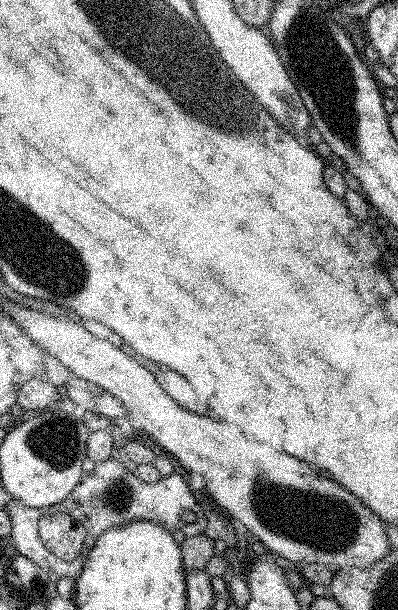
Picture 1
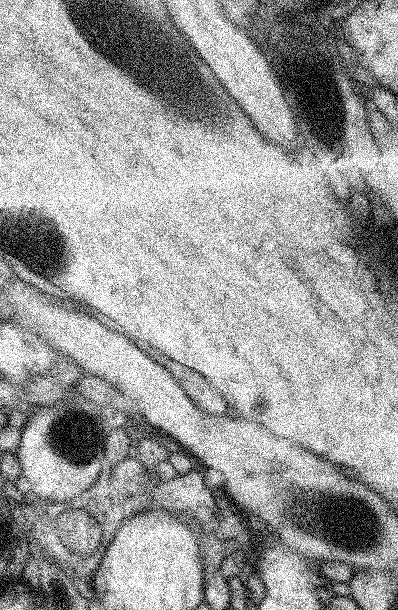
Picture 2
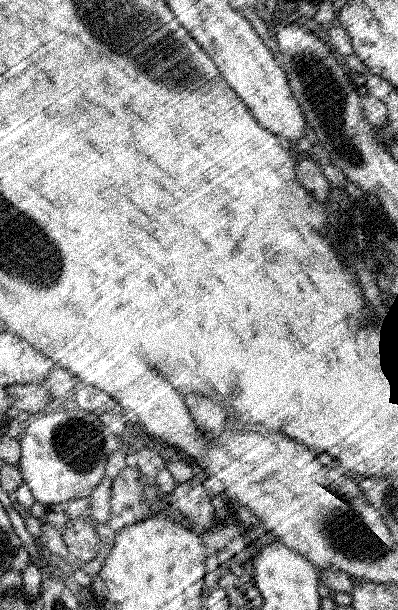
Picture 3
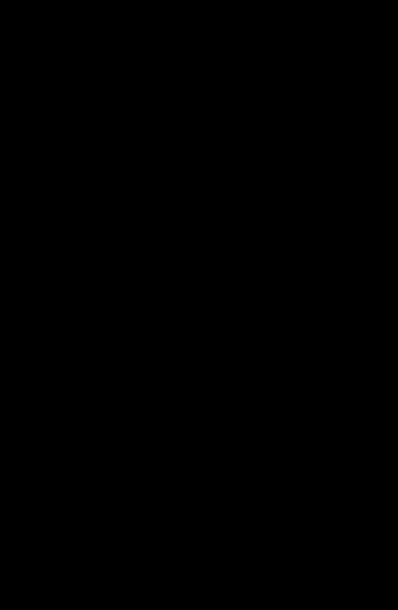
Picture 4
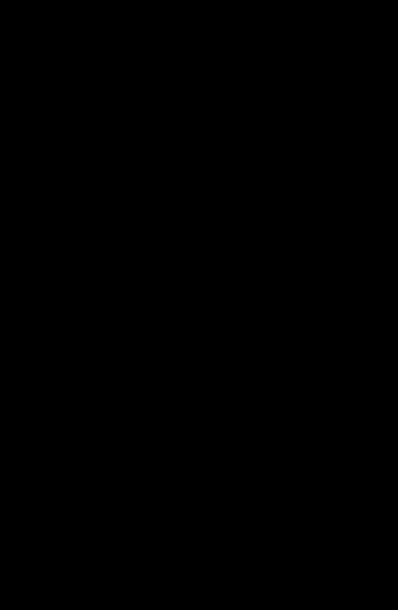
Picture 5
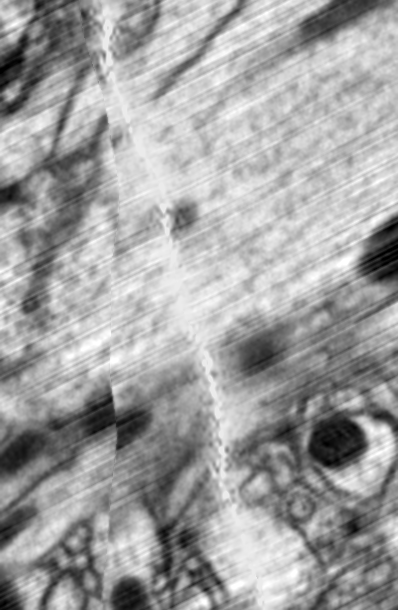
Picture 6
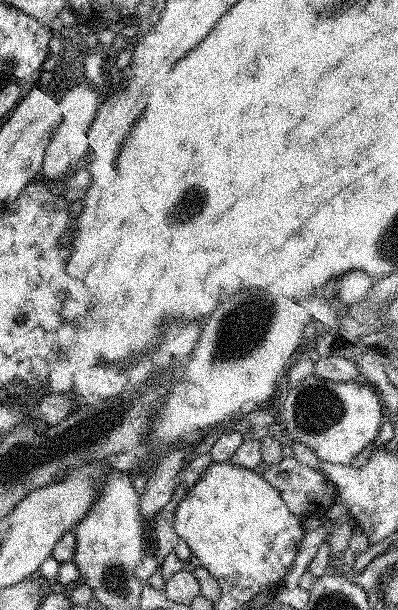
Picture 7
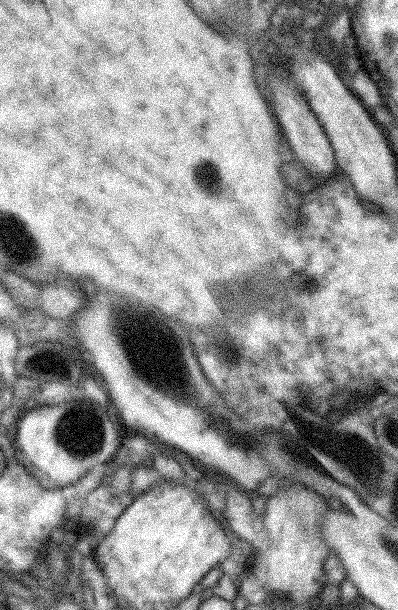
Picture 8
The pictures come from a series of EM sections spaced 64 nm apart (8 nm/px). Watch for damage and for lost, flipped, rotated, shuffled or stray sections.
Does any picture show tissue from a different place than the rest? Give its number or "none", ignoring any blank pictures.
none

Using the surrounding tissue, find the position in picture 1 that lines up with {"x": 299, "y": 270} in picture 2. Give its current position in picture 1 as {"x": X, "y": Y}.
{"x": 293, "y": 272}

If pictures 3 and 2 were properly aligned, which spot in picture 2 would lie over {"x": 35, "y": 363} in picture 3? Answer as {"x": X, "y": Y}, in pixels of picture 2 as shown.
{"x": 36, "y": 354}

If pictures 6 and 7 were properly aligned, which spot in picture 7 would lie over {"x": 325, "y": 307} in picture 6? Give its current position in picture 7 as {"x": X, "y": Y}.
{"x": 334, "y": 294}

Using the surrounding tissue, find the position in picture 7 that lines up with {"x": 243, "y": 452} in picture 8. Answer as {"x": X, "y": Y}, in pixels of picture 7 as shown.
{"x": 153, "y": 427}

